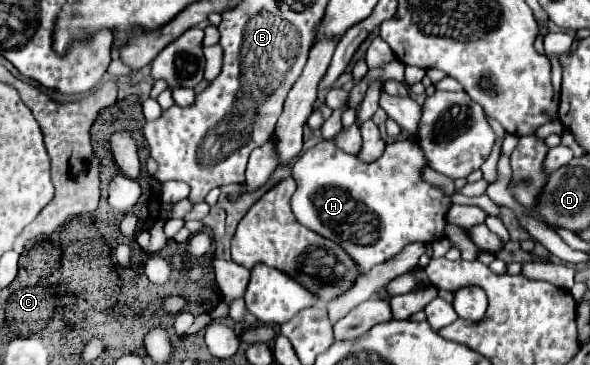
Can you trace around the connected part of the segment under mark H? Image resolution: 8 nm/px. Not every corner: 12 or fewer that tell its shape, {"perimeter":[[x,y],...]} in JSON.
{"perimeter":[[332,140],[292,166],[294,216],[362,272],[446,236],[452,196],[412,140]]}

